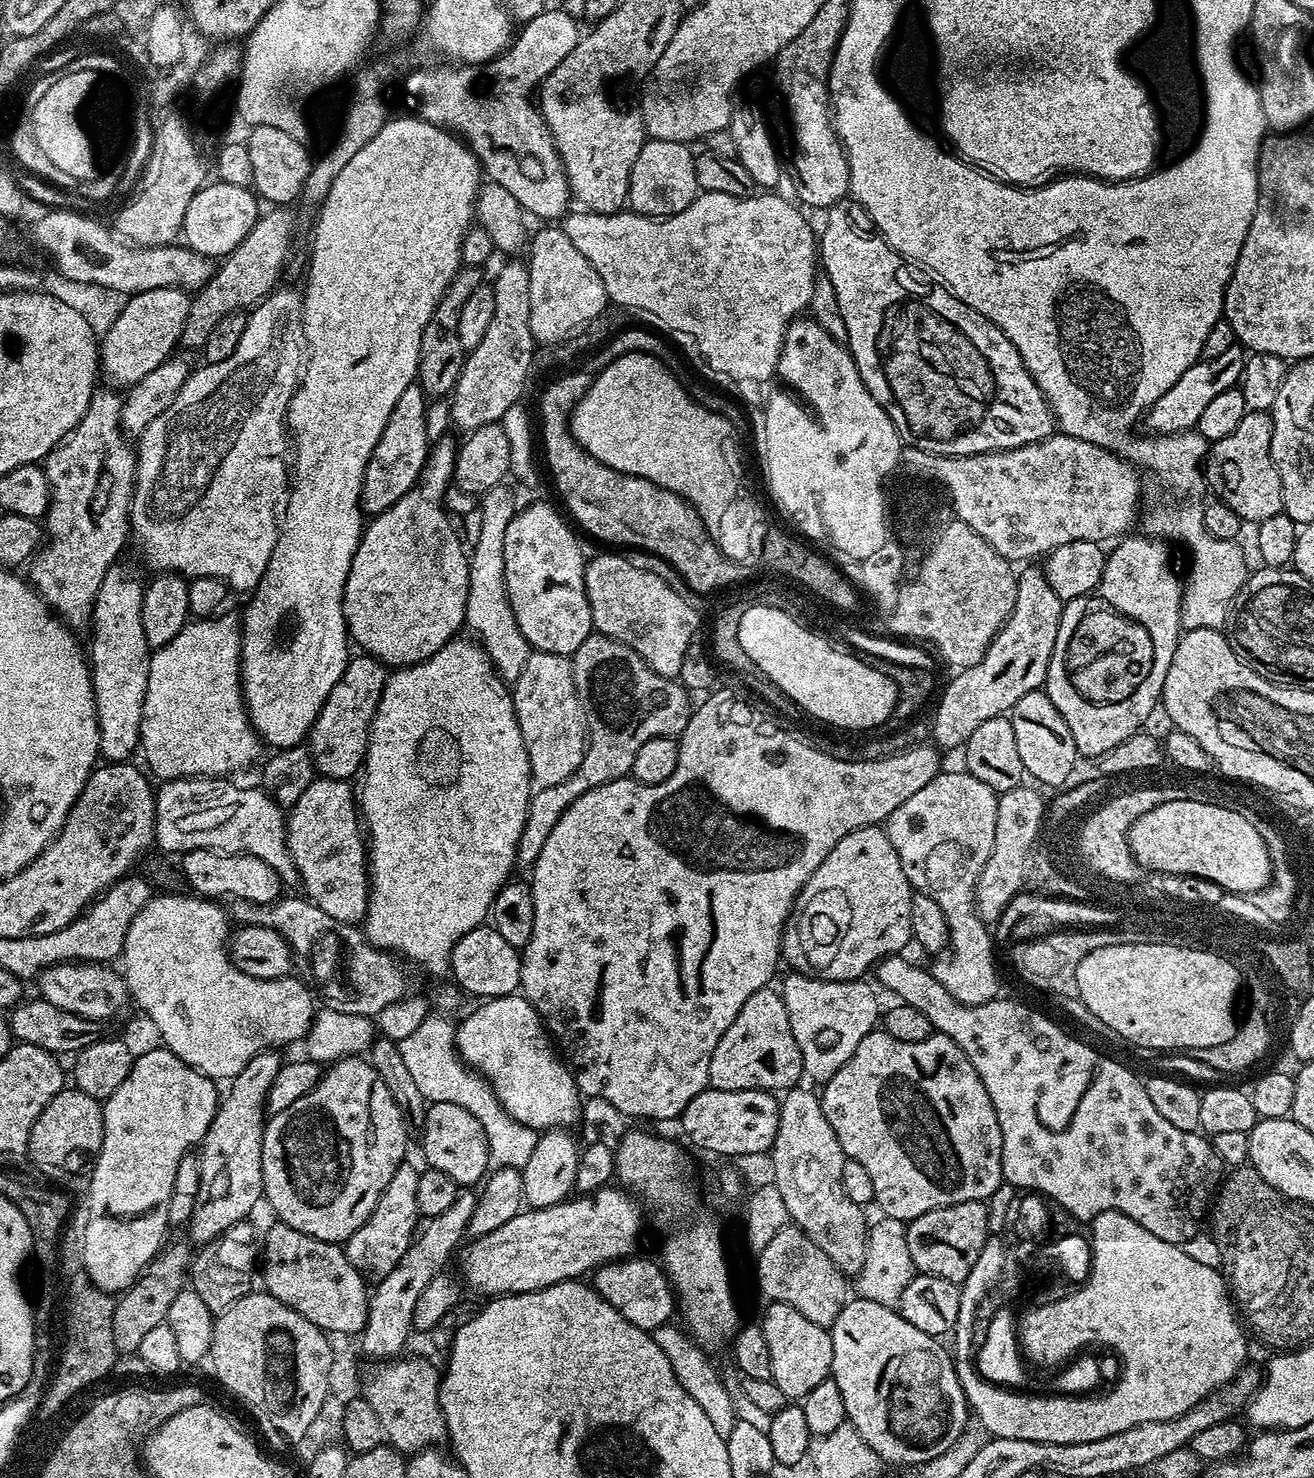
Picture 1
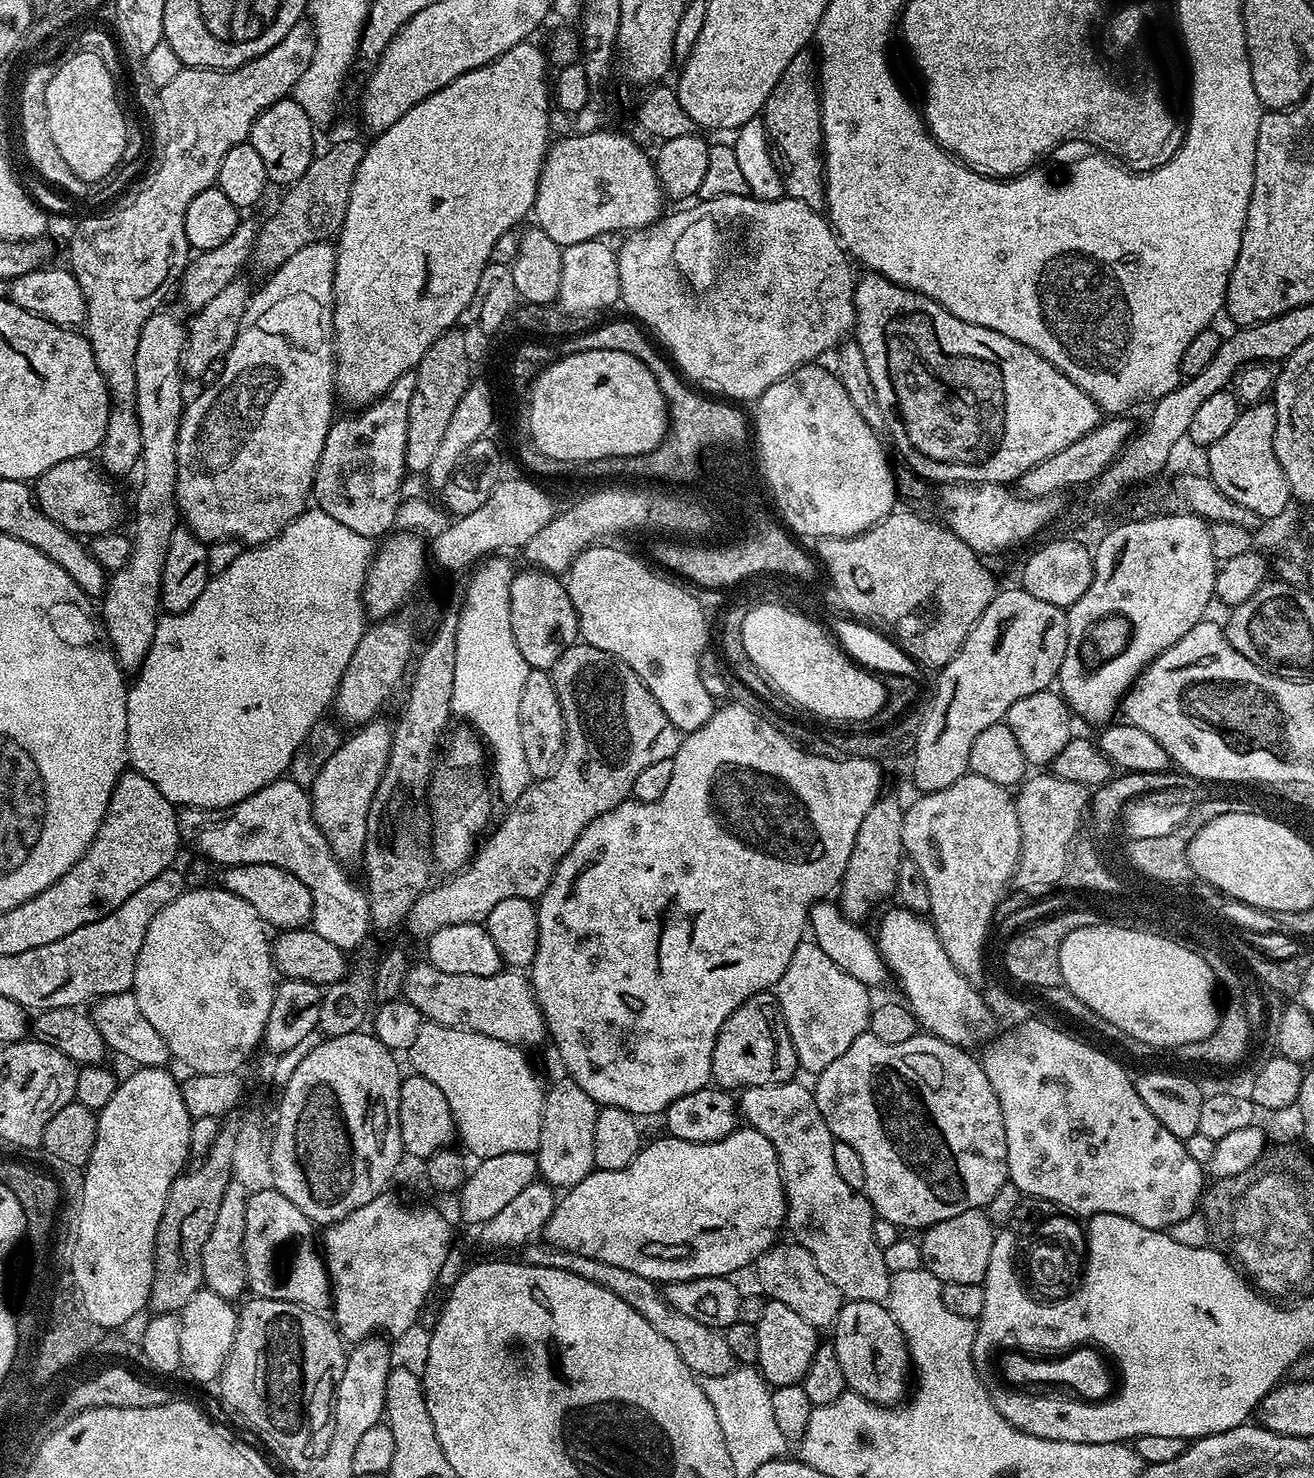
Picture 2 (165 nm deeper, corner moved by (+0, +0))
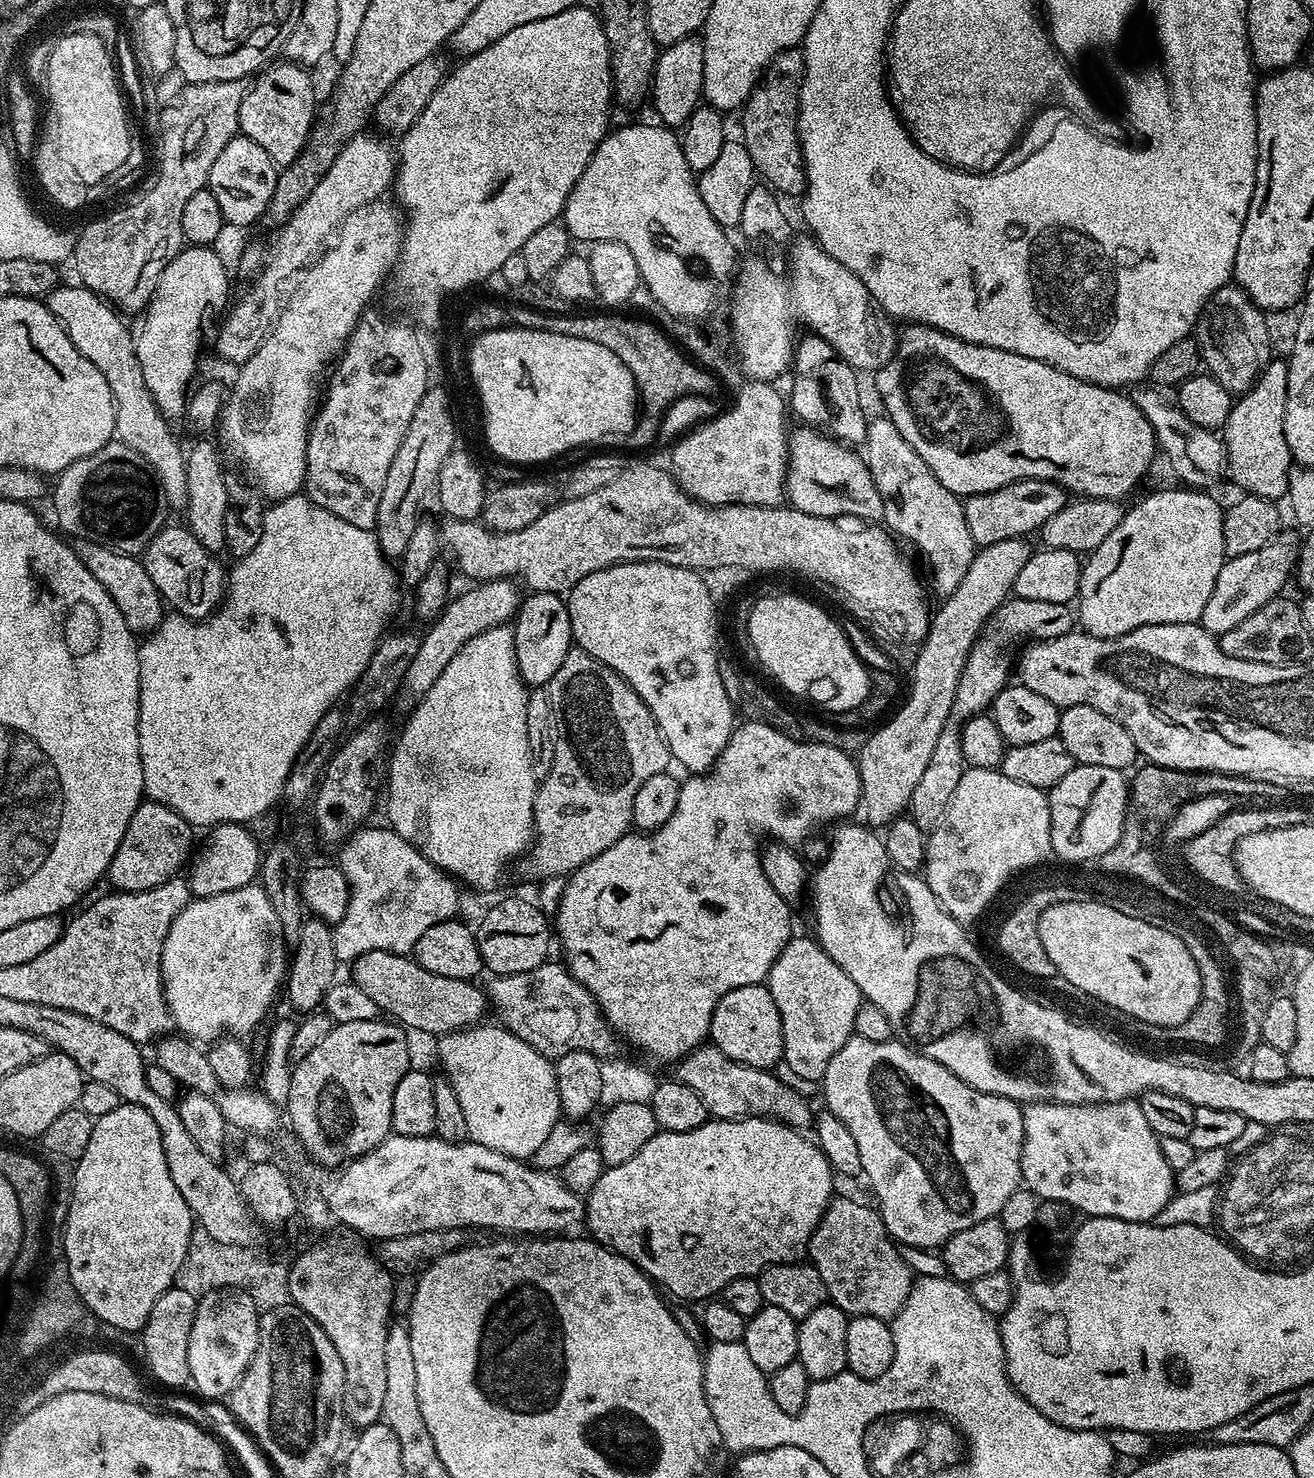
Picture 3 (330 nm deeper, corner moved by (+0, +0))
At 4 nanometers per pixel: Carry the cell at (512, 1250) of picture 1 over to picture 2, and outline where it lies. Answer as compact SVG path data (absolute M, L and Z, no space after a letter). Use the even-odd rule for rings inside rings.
M747 1126L737 1127L726 1138L718 1142L690 1142L679 1140L676 1136L661 1135L661 1140L652 1140L643 1145L632 1164L620 1170L593 1170L582 1182L578 1182L573 1188L567 1189L559 1197L554 1214L550 1214L550 1222L546 1222L542 1233L543 1239L562 1251L570 1251L574 1254L584 1255L586 1258L597 1259L598 1262L609 1263L610 1266L620 1266L625 1270L632 1270L646 1279L659 1282L661 1285L693 1280L694 1278L710 1278L711 1276L735 1277L735 1272L743 1268L751 1269L756 1261L766 1250L781 1239L780 1227L783 1229L788 1215L788 1199L784 1196L784 1183L780 1177L778 1166L778 1154L770 1142L758 1130Z

